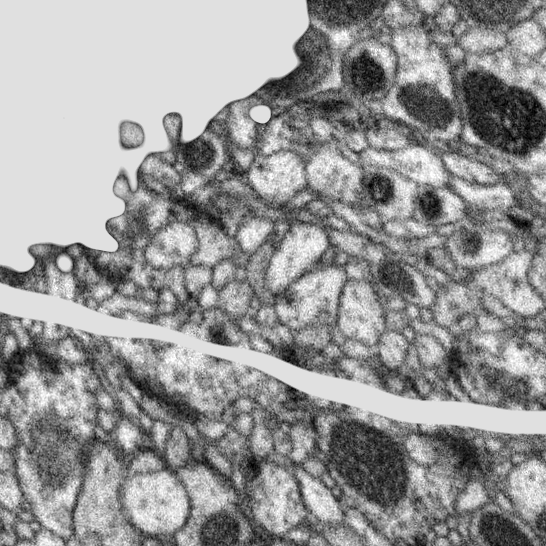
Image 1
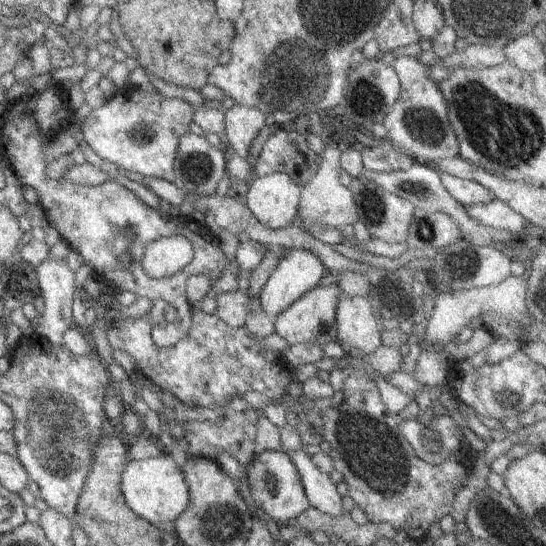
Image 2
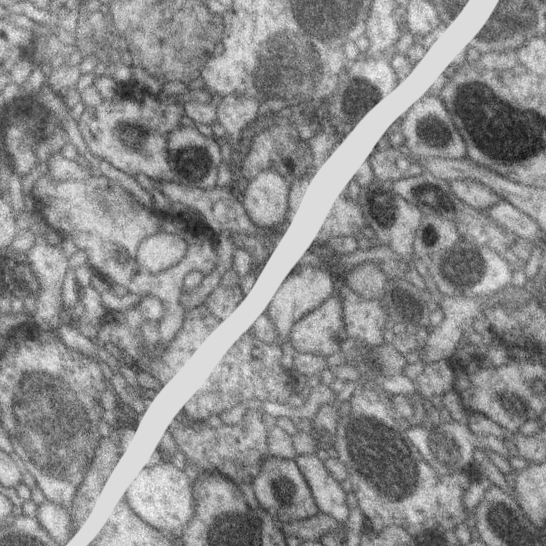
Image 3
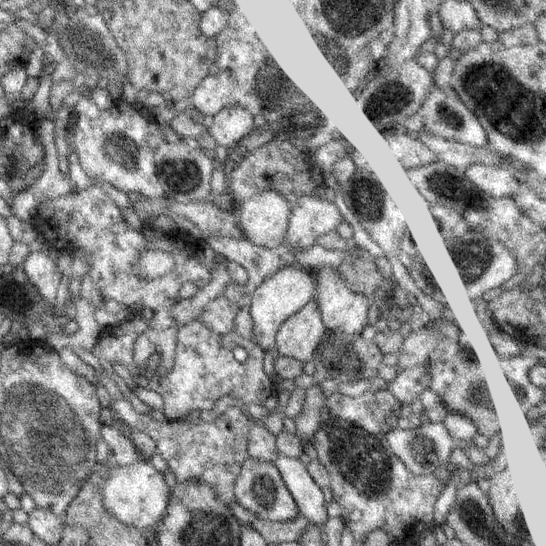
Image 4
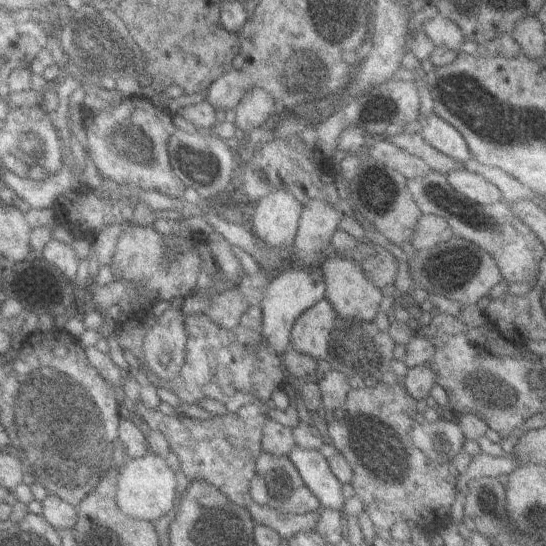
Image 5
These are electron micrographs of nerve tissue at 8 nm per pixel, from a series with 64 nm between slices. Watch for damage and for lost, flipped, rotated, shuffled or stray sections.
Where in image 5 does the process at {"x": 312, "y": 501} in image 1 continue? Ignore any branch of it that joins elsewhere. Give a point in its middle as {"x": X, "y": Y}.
{"x": 314, "y": 469}

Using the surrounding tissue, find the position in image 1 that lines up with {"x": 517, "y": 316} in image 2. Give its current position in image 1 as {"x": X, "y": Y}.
{"x": 520, "y": 300}

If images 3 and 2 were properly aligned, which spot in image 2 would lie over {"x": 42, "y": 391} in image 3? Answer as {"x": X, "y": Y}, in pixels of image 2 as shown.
{"x": 50, "y": 397}

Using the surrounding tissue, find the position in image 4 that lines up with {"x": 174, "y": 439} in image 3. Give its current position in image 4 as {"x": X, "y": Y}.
{"x": 152, "y": 437}

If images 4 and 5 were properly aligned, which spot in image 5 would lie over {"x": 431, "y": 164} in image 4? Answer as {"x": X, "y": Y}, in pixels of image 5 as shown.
{"x": 416, "y": 172}

